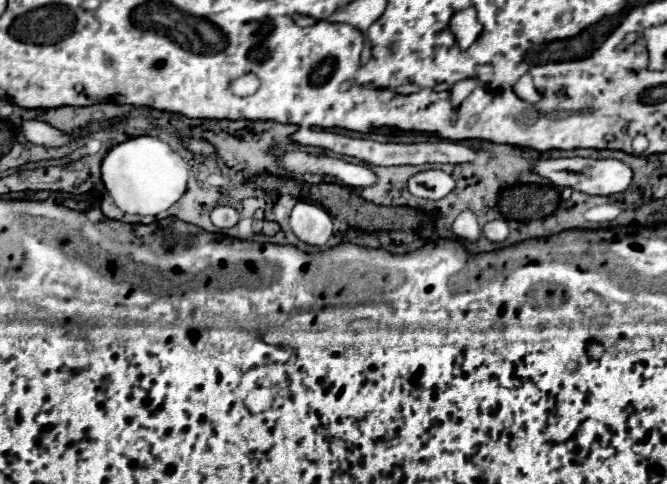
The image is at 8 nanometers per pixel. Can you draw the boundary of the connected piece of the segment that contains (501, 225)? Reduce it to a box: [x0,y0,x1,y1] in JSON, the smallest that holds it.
[488,220,508,242]

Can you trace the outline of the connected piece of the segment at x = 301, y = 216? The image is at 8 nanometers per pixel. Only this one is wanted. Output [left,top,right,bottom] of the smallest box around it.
[290,200,332,246]

